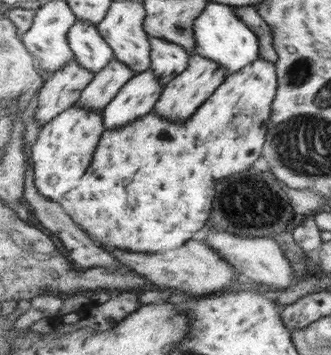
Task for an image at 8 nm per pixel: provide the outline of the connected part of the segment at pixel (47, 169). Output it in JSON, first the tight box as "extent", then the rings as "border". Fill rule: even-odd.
{"extent":[33,104,106,203],"border":[[[76,104],[45,124],[33,144],[33,165],[36,188],[52,202],[61,203],[64,196],[76,189],[95,159],[97,148],[106,130],[102,111],[93,111]]]}

